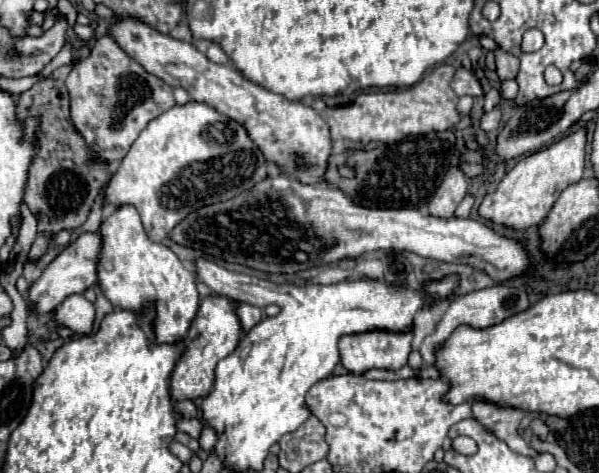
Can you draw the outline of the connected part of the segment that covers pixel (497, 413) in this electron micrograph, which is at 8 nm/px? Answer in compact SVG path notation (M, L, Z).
M479 399L473 401L471 409L473 409L473 419L481 421L481 425L485 425L485 429L489 429L489 433L493 433L495 437L501 437L509 445L509 449L521 455L529 455L529 457L539 455L517 433L519 421L527 415L525 411L519 411L513 407L497 407Z

